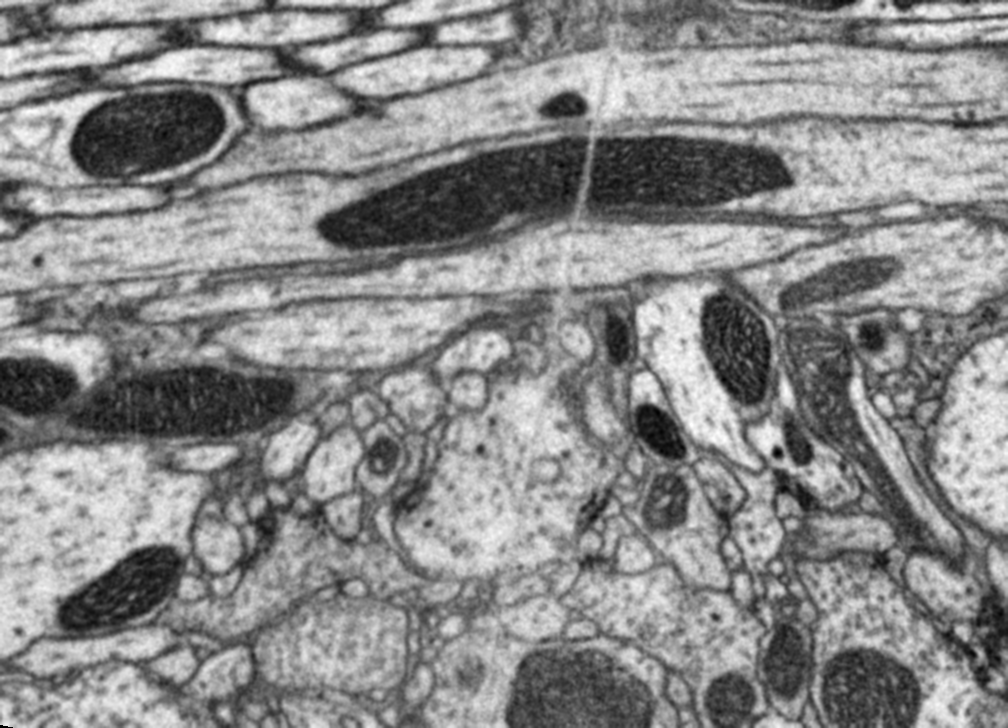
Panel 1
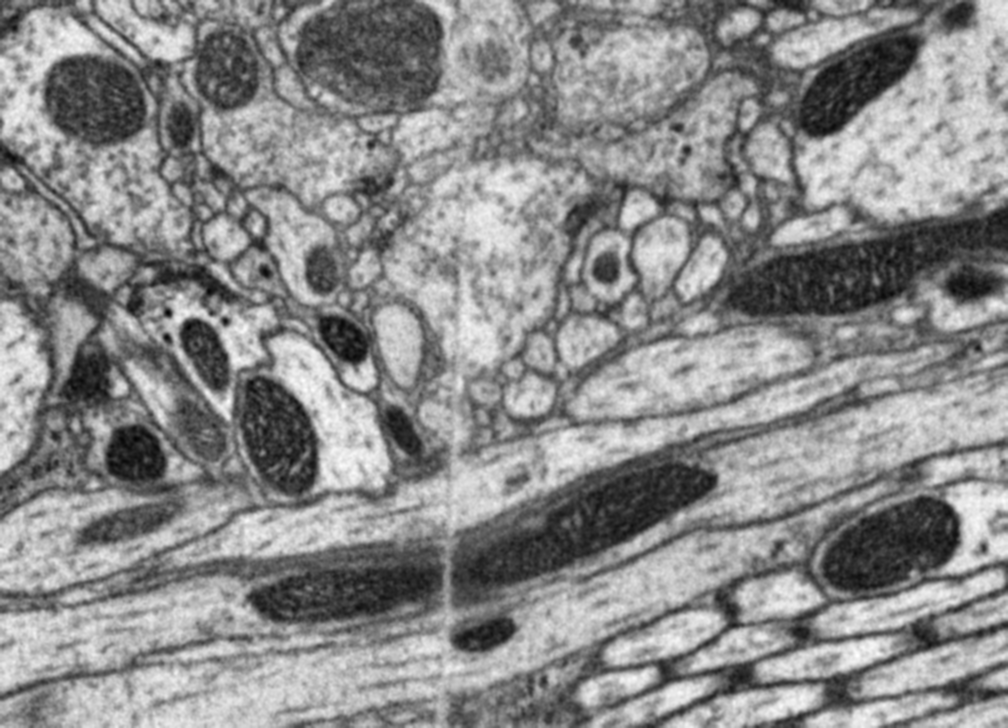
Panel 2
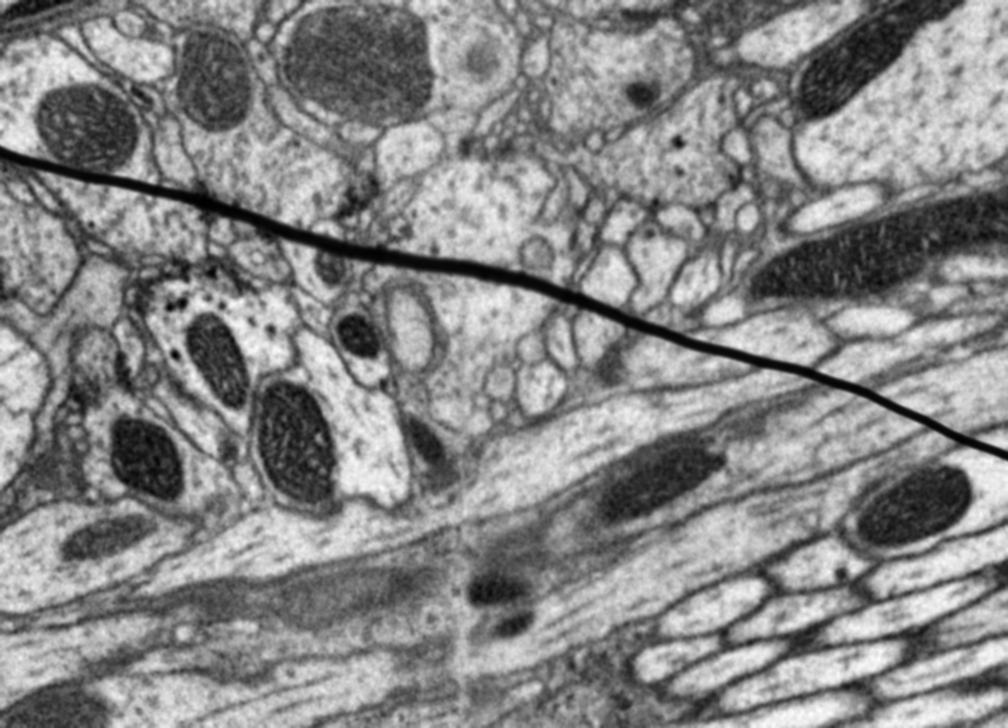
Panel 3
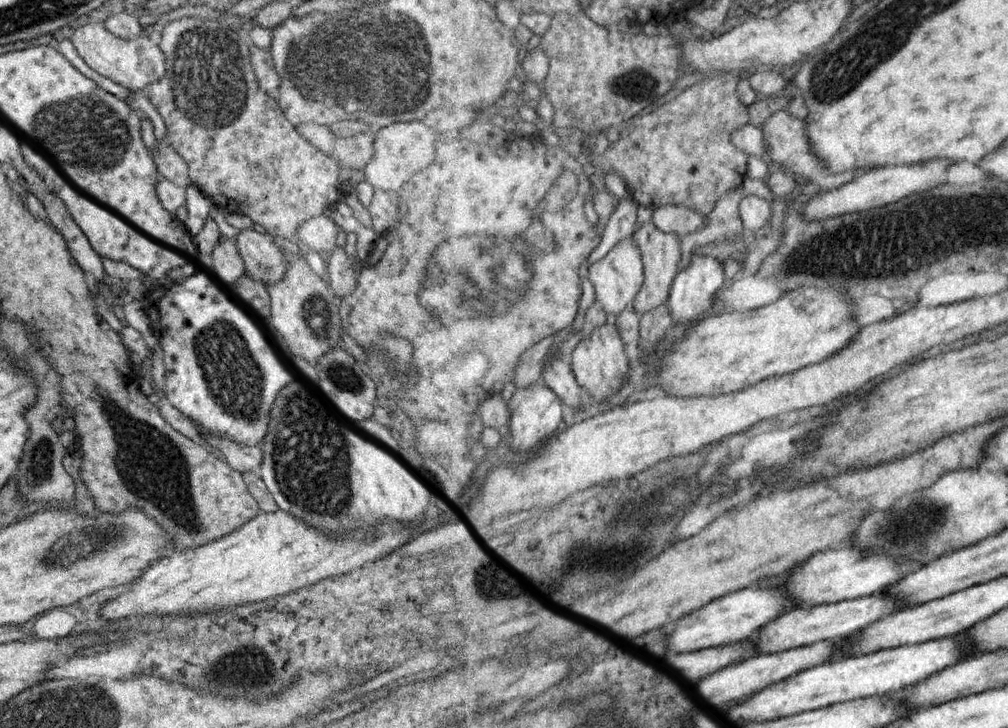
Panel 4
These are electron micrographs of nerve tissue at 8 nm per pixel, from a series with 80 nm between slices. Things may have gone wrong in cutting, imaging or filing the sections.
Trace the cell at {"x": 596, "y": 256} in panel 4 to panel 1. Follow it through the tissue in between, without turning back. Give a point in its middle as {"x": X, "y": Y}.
{"x": 342, "y": 514}

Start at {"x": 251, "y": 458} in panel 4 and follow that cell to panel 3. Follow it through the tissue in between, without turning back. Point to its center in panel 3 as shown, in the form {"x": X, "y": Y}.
{"x": 201, "y": 426}

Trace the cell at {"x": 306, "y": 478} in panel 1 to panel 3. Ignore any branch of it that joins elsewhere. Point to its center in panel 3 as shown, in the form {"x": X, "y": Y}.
{"x": 658, "y": 257}

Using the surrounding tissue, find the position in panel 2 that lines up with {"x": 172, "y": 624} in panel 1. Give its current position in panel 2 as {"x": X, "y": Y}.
{"x": 790, "y": 65}

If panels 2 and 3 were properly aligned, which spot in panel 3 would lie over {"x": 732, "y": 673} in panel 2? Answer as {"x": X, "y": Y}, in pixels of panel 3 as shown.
{"x": 752, "y": 649}

